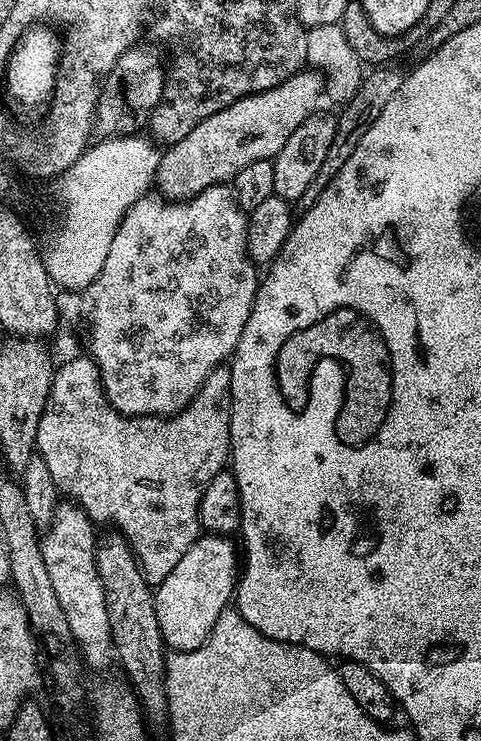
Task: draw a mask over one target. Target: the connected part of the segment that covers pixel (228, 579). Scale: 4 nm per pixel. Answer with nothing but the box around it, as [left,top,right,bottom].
[155,534,238,625]

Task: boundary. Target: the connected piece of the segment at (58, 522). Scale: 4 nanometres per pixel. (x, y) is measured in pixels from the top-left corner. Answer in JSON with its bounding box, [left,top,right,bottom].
[40,503,114,668]

